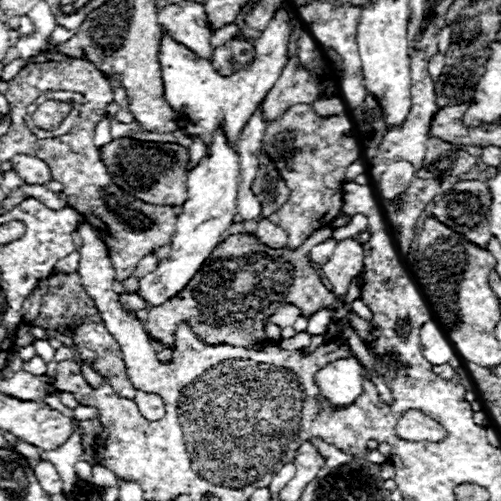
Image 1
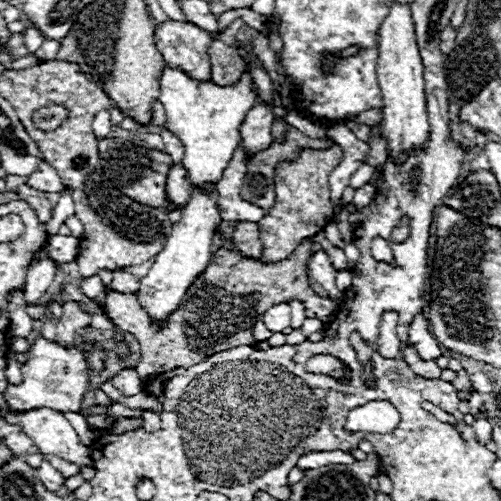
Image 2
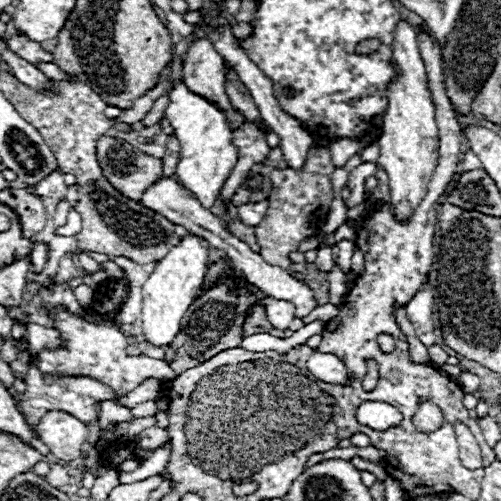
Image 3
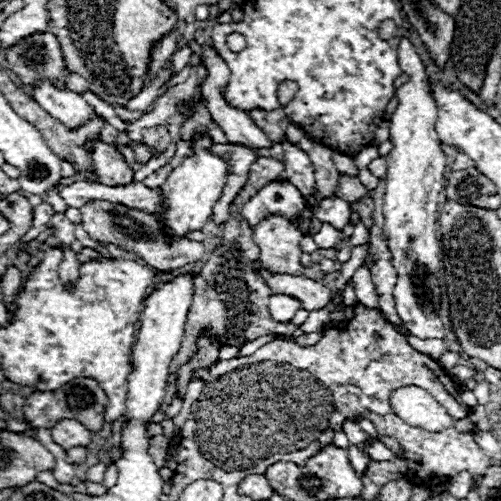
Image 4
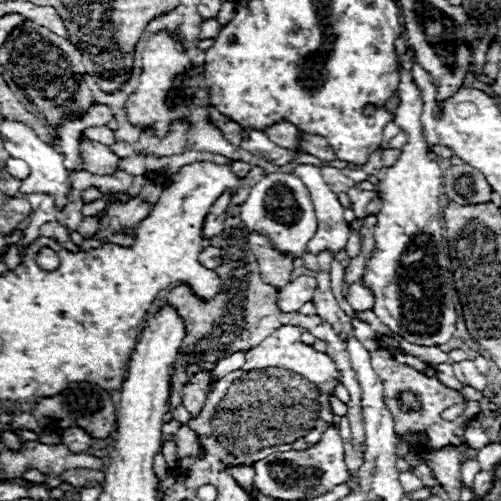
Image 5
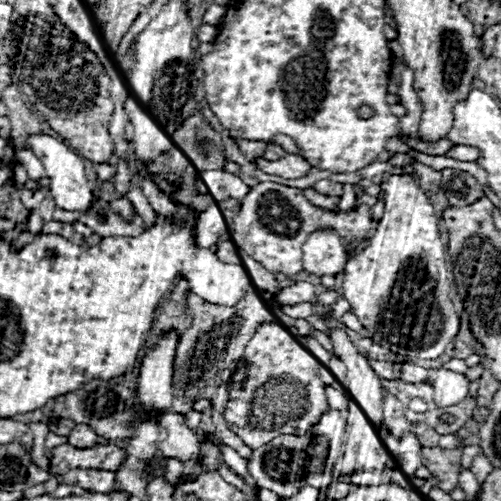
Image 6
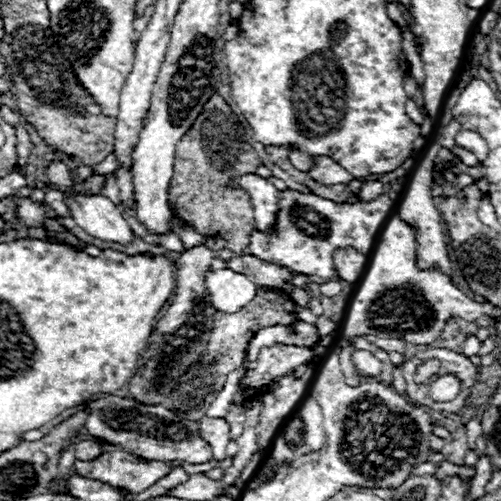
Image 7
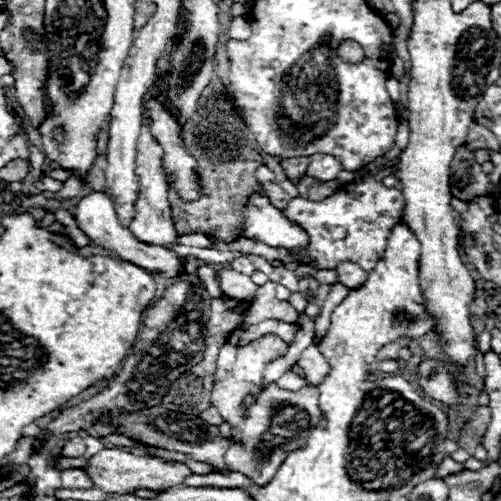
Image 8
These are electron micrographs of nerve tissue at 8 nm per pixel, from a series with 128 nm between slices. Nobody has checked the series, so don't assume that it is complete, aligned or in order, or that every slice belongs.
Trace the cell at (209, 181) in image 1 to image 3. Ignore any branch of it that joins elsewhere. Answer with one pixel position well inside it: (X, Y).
(178, 279)

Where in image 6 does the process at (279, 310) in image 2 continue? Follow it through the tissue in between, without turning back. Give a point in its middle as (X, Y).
(301, 292)

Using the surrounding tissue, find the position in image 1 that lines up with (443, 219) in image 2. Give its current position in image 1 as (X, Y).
(430, 226)

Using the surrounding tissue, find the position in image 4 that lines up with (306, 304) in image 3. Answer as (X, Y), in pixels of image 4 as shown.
(306, 304)

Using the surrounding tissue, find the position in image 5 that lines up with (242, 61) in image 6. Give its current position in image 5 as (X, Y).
(251, 54)

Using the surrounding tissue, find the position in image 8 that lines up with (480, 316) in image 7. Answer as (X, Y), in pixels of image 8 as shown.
(487, 320)

